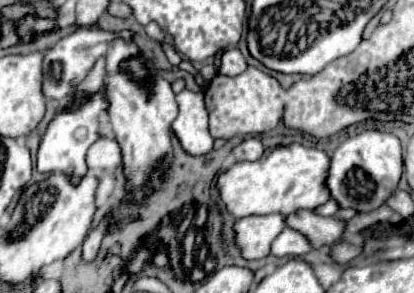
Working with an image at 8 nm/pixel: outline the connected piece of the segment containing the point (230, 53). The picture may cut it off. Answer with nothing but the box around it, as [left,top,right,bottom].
[220,49,246,75]

